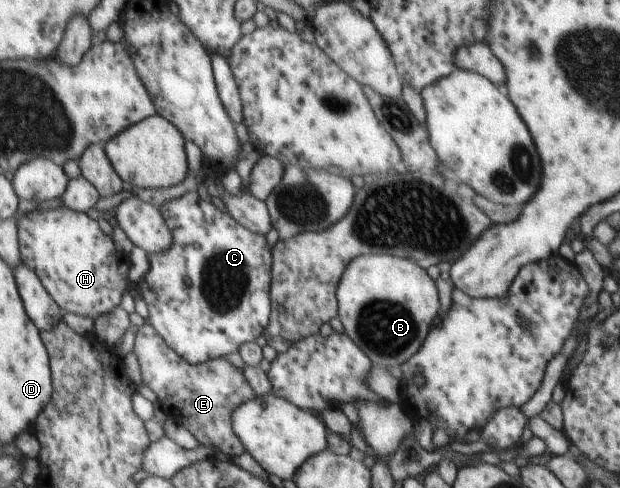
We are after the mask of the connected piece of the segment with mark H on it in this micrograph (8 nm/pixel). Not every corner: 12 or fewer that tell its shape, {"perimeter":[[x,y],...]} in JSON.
{"perimeter":[[94,212],[22,215],[23,263],[64,312],[113,311],[131,259]]}

